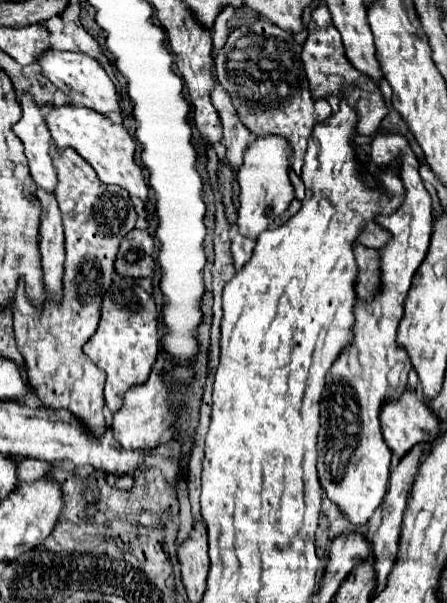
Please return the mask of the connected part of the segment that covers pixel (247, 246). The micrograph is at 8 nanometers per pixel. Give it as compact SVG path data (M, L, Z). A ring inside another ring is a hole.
M239 233L233 237L231 251L233 251L233 259L235 259L237 269L241 269L249 261L249 257L253 253L253 247L255 247L255 241L251 241L251 239L247 239L247 237L239 235Z

